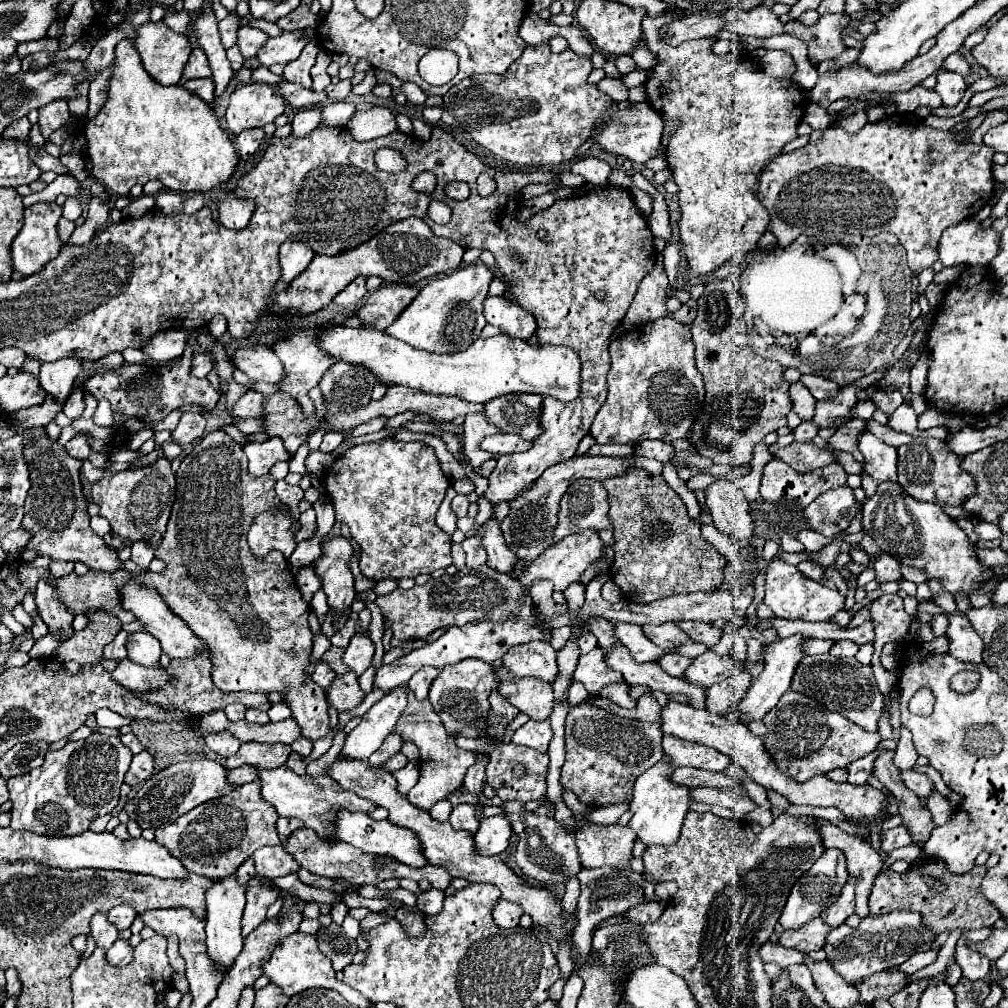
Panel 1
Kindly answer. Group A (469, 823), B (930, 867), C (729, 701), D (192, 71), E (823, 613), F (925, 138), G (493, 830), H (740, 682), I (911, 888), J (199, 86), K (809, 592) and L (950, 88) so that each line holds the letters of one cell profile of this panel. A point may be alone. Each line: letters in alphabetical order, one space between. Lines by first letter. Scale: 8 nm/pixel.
A
B I
C H
D
E K
F
G
J
L

